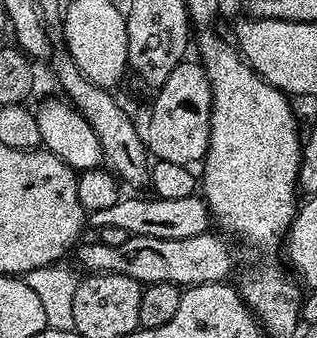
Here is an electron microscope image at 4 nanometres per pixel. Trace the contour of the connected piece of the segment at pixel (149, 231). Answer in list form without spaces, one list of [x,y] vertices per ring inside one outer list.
[[[201,194],[192,197],[179,197],[168,201],[157,197],[150,199],[126,199],[119,197],[116,205],[108,209],[89,212],[88,223],[91,228],[98,229],[124,229],[127,236],[164,237],[172,241],[184,241],[188,237],[200,237],[207,234],[212,227],[210,207]]]

